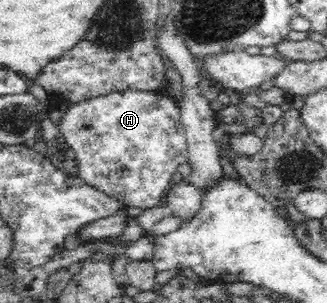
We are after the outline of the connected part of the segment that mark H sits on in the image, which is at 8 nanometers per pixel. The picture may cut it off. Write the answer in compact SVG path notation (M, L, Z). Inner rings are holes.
M154 90L111 92L106 96L85 100L83 103L73 103L56 125L68 146L75 152L79 177L86 184L116 197L126 208L137 207L145 210L156 207L178 166L186 162L187 140L185 128L181 123L179 103Z

